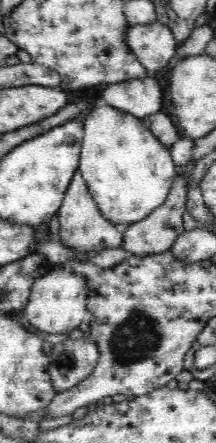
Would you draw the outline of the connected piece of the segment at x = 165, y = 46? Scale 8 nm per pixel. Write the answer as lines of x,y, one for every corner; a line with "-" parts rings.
156,21
130,25
125,39
130,52
142,63
148,74
162,70
176,53
177,44
170,24

